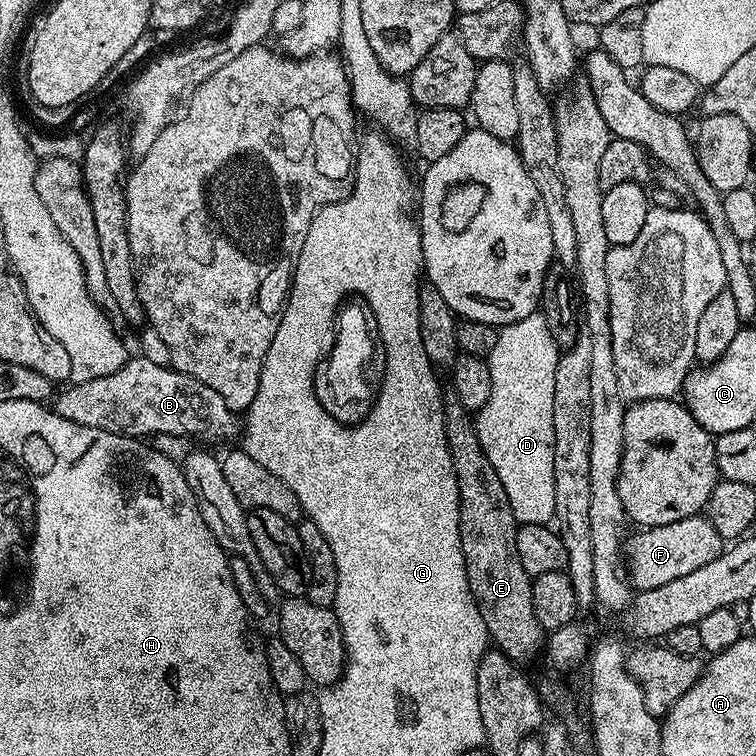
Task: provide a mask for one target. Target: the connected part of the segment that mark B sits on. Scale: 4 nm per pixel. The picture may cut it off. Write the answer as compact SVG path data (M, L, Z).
M139 354L125 360L114 374L72 382L68 386L65 392L55 393L54 411L62 418L94 430L120 432L123 436L137 438L170 434L185 438L201 436L204 440L224 440L236 432L237 413L228 409L222 394L198 382L198 378L190 378L190 374L155 364Z

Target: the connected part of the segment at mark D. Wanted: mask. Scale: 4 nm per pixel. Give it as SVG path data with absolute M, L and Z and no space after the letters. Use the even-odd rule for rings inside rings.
M539 311L531 312L526 318L505 324L497 331L494 350L486 357L490 370L490 398L486 406L475 413L474 423L478 442L482 442L482 450L486 458L490 458L490 466L494 466L494 474L502 482L502 490L506 490L506 498L510 498L510 510L514 510L517 525L553 523L554 510L554 370L558 370L562 349L550 336L546 318Z

